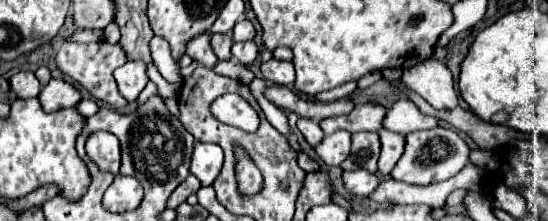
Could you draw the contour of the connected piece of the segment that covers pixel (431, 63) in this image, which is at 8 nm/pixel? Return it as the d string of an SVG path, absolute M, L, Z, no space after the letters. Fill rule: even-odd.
M429 58L427 62L421 62L421 66L403 70L403 82L437 110L459 104L453 88L453 76L443 62Z

